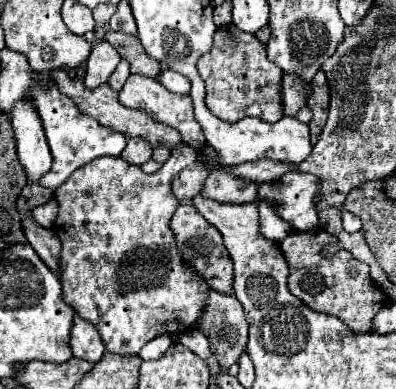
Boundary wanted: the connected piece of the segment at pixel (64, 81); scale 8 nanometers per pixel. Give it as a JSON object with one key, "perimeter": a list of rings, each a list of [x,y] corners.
{"perimeter":[[[62,69],[50,71],[50,77],[54,79],[56,87],[58,87],[66,97],[70,97],[70,99],[76,103],[76,107],[78,107],[80,111],[84,111],[86,115],[94,117],[102,127],[114,129],[114,131],[126,135],[128,139],[144,139],[144,141],[148,141],[148,143],[152,145],[152,149],[164,145],[164,147],[168,147],[168,149],[172,151],[172,149],[176,149],[176,147],[184,145],[182,135],[180,135],[176,129],[172,129],[172,127],[168,127],[168,125],[164,125],[164,123],[154,121],[150,115],[146,115],[146,113],[140,111],[140,109],[128,109],[128,107],[124,107],[124,105],[118,101],[116,91],[110,89],[108,85],[102,85],[102,87],[96,87],[96,89],[86,89],[86,85],[84,85],[80,79],[68,77],[68,73],[62,71]]]}

